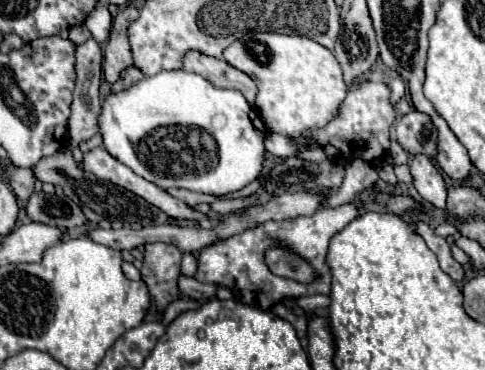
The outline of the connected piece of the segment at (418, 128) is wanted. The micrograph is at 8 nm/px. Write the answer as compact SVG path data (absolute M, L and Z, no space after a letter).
M409 111L395 123L395 137L407 153L437 157L437 131L431 119L419 111Z

